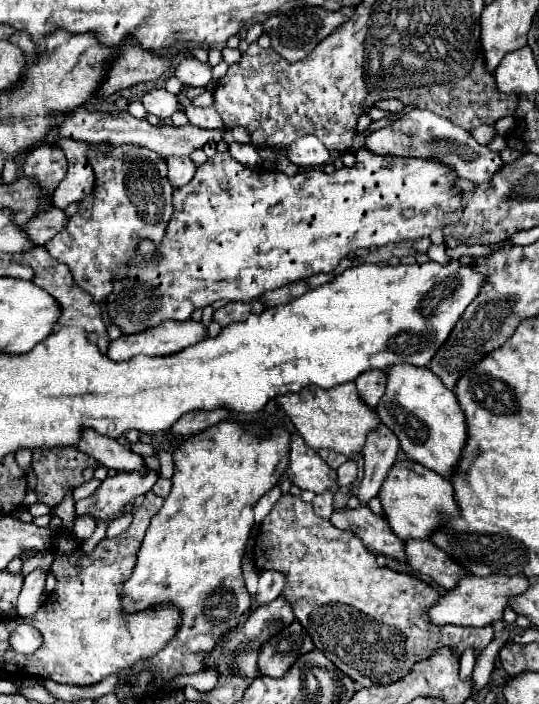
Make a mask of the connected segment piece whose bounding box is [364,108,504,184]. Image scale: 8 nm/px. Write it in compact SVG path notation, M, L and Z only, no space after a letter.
M410 110L402 120L394 122L392 126L380 128L366 138L366 150L380 154L380 156L406 156L406 158L422 158L446 164L452 168L460 178L468 178L476 184L488 182L496 170L504 164L498 152L492 152L486 146L480 146L470 132L460 126L454 126L446 118L430 112L430 110Z

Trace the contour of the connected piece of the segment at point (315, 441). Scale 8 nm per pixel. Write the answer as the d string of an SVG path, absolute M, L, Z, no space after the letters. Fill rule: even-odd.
M346 382L330 390L318 386L306 386L296 394L278 396L276 402L286 412L286 416L290 418L290 422L310 448L336 450L340 454L346 454L348 458L352 458L354 452L360 454L366 442L366 434L380 424L376 412L364 406L364 402L360 400L354 382Z

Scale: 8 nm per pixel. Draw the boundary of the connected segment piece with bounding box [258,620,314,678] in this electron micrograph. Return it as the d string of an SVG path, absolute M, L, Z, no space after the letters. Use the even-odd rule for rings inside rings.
M294 620L260 648L258 670L262 676L280 678L300 654L306 654L310 650L314 650L312 638L308 638L308 632L300 626L300 622Z

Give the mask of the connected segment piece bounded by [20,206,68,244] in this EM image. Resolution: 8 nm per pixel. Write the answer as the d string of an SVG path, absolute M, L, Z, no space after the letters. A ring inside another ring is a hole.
M52 206L50 210L40 212L30 222L22 224L20 230L28 236L30 242L46 244L54 234L58 234L58 230L66 226L66 222L68 222L68 216L60 208Z

